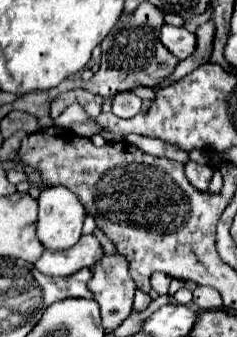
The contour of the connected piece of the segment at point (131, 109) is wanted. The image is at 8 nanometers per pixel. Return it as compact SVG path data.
M131 90L119 92L119 94L113 96L111 112L115 116L121 116L121 118L131 118L141 110L141 104L143 104L143 100L139 96L135 96Z

